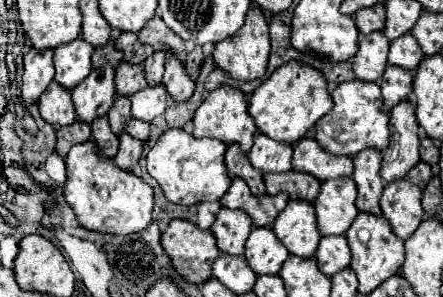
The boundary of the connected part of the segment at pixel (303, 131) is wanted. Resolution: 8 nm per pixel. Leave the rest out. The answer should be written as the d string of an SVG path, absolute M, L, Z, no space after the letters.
M297 61L281 65L265 83L253 91L249 99L249 115L253 117L257 131L289 145L299 143L331 107L333 101L327 91L325 77L317 69L301 65Z

